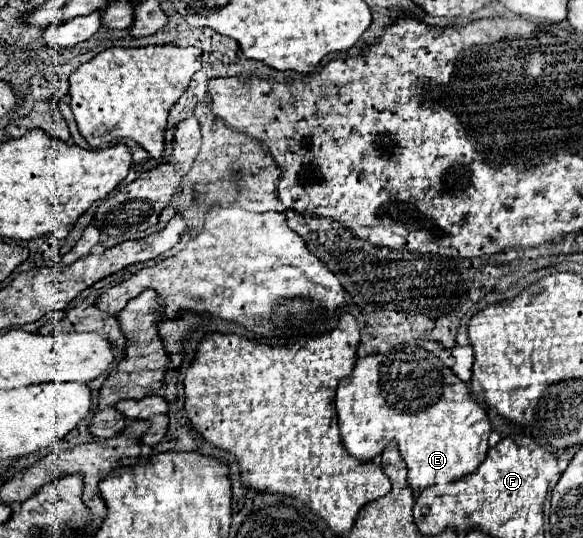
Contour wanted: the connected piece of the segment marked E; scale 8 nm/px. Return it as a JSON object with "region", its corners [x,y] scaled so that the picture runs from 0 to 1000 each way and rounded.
{"region":[[[690,638],[666,656],[614,667],[607,690],[590,701],[576,727],[576,768],[587,827],[614,857],[642,857],[669,820],[679,820],[686,846],[700,868],[700,905],[710,920],[744,905],[789,894],[810,883],[837,842],[837,812],[844,805],[834,764],[806,738],[806,723],[768,686],[748,660],[714,638]]]}

